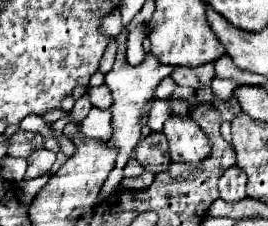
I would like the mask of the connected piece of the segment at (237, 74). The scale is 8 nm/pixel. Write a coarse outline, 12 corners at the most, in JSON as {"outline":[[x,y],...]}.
{"outline":[[228,55],[214,63],[222,79],[242,83],[242,69],[238,69]]}

